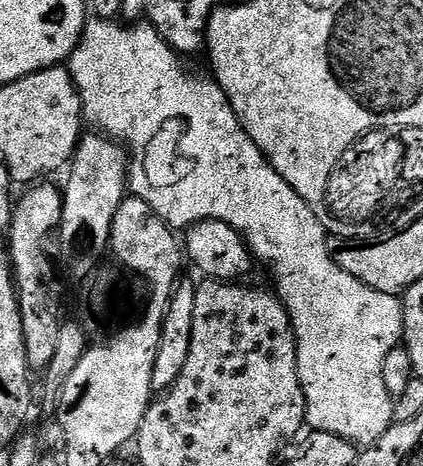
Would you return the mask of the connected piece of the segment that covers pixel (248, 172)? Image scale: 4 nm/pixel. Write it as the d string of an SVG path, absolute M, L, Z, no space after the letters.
M88 18L79 37L79 43L70 57L69 70L75 82L75 88L78 89L81 97L84 120L90 126L92 123L95 126L92 128L98 129L108 139L114 139L116 143L129 149L130 194L136 199L145 201L145 205L149 205L149 209L153 209L153 213L157 213L157 217L161 217L161 221L165 221L173 229L180 229L179 227L187 229L194 224L203 222L205 219L216 219L222 223L228 223L242 237L247 245L248 252L256 260L259 258L271 270L271 275L275 278L276 288L274 287L274 290L282 299L283 306L286 307L291 318L291 327L295 330L295 344L297 345L299 380L303 386L305 401L307 402L306 426L311 431L337 433L337 437L345 437L349 442L356 445L370 445L377 442L392 427L395 418L393 397L389 393L389 389L385 389L385 377L381 372L385 366L385 357L389 357L389 353L393 353L393 349L400 346L403 337L402 302L394 295L381 293L377 289L357 281L357 277L349 277L349 273L345 273L345 269L341 269L341 265L337 265L337 261L333 261L329 246L329 232L323 228L321 221L317 221L315 216L316 208L301 197L297 197L297 193L287 184L285 177L281 177L281 173L273 170L269 160L261 153L261 149L249 137L249 133L245 133L243 126L239 124L237 113L233 113L225 93L219 88L219 84L215 82L214 78L206 77L207 79L202 79L199 75L187 75L186 69L183 68L184 60L179 52L173 50L163 40L161 33L157 33L157 29L151 26L150 23L135 21L130 25L123 25L127 27L118 27L117 24L118 22L109 19Z

